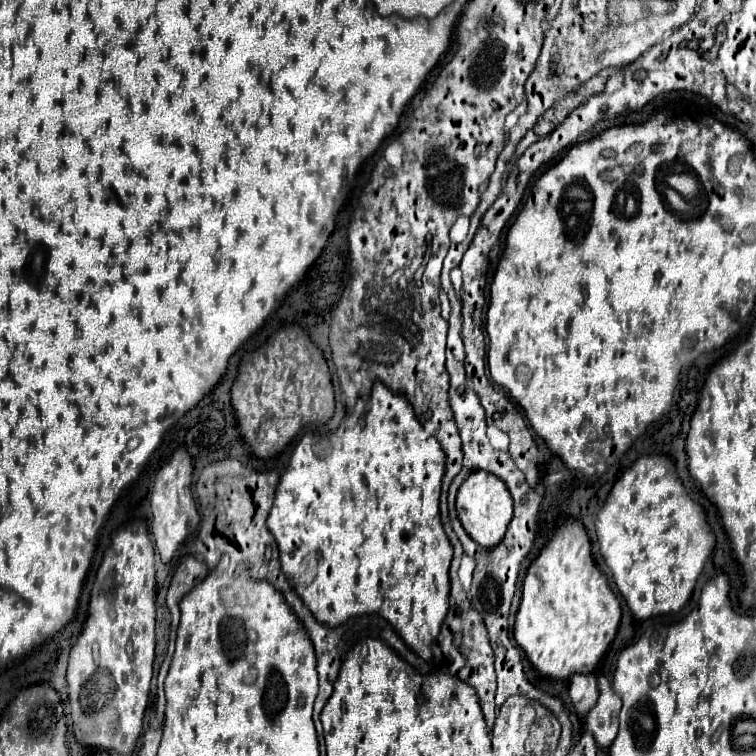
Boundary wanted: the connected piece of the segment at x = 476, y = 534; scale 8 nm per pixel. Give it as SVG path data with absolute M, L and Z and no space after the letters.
M474 472L458 490L456 512L462 528L476 544L482 544L482 548L494 548L504 538L504 532L512 520L512 496L500 478L488 472Z

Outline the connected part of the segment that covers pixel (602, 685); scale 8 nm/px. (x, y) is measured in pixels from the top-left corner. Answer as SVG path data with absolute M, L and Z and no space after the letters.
M598 676L598 688L600 688L600 696L594 708L586 714L584 726L596 738L596 744L600 748L608 748L618 732L618 712L622 700L612 690L612 684L606 676Z

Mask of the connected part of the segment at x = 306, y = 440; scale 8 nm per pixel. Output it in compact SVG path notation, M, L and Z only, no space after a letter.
M374 382L374 388L368 396L368 400L358 400L356 408L346 416L346 420L330 434L312 434L304 436L300 444L294 448L290 464L286 472L282 474L278 486L276 486L276 496L274 504L268 516L268 528L276 538L278 550L280 550L280 562L282 562L282 572L286 574L288 582L296 588L298 596L304 600L304 604L310 608L314 618L318 618L322 624L330 626L340 626L346 622L350 616L358 614L380 614L384 616L396 632L404 638L404 642L424 660L430 658L430 646L434 638L438 636L440 624L448 612L448 594L450 594L450 580L448 580L448 570L452 562L452 546L450 540L440 524L440 510L438 510L438 500L440 500L440 486L446 470L446 454L440 446L440 442L424 432L424 426L418 422L412 404L404 394L394 394L388 386L382 382Z

